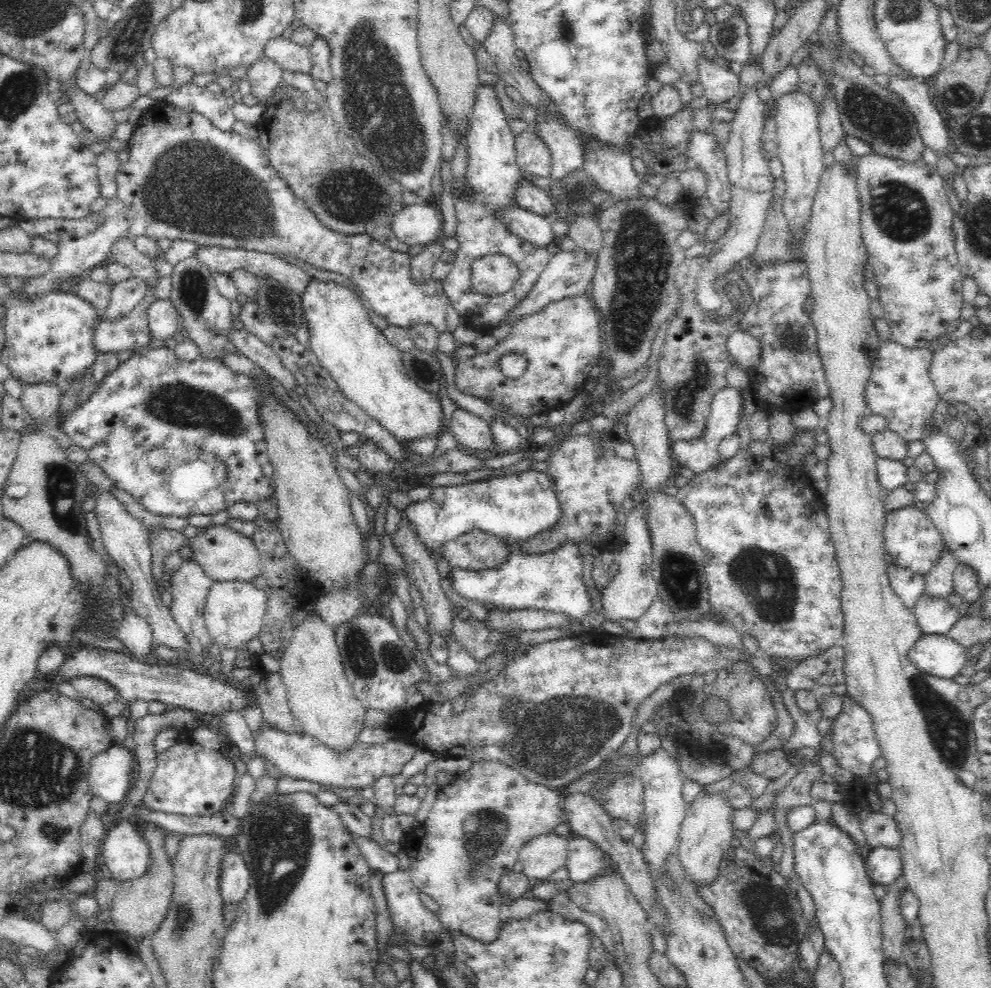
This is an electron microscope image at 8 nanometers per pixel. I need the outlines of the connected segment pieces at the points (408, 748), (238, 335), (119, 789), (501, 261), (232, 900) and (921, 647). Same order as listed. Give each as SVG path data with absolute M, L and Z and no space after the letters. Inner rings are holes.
M262 720L258 732L252 732L252 737L252 754L272 764L282 777L340 788L364 789L372 786L377 778L399 774L402 766L414 756L418 748L412 741L390 739L384 744L366 744L358 741L349 751L338 753L304 732L278 730L265 720Z
M244 329L232 330L227 338L238 356L250 359L270 378L278 381L287 392L293 395L296 384L295 377L284 367L281 359L270 346Z
M112 745L90 760L89 790L106 803L124 804L134 782L134 764L130 750L123 745Z
M503 254L484 255L471 266L472 288L485 296L505 295L518 276L517 266Z
M234 849L224 856L219 889L226 904L238 904L249 891L250 871L244 858Z
M929 634L918 639L908 651L912 664L926 674L953 679L965 667L965 648L945 634Z

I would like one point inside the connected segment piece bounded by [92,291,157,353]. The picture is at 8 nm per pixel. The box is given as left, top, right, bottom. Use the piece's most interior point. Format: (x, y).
(132, 333)

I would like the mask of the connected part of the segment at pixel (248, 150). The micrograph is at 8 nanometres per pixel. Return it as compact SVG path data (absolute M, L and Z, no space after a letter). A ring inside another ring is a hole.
M167 101L156 102L150 108L144 110L140 114L133 134L129 139L129 153L130 157L127 162L120 163L117 175L117 193L111 196L107 200L106 207L97 213L90 213L84 218L78 219L31 219L25 226L29 231L35 231L40 236L46 234L46 232L56 232L58 234L58 252L54 258L49 259L48 268L42 272L40 276L32 277L26 280L20 288L14 290L13 295L17 296L19 300L29 300L29 302L36 302L44 296L48 296L50 292L53 292L55 288L64 281L70 279L80 279L98 266L103 266L110 259L110 252L114 248L114 243L117 243L120 239L135 239L138 236L148 236L148 238L154 238L156 241L166 238L168 240L188 240L199 244L200 246L208 247L209 245L220 245L224 248L237 248L237 249L252 249L252 252L263 252L276 255L276 257L284 258L288 260L290 255L300 259L305 264L313 266L320 270L328 270L330 272L336 272L350 280L352 283L357 285L357 289L360 291L364 302L367 307L376 313L378 316L387 319L389 326L410 329L414 328L418 324L430 324L436 328L436 331L442 335L450 335L461 323L463 323L460 314L452 307L450 300L446 297L445 290L443 289L443 281L436 280L433 276L430 276L428 280L422 280L422 282L414 282L411 275L410 263L413 256L410 256L408 252L400 252L392 250L389 246L381 243L378 240L370 237L366 234L355 234L345 235L344 233L334 232L332 229L326 228L320 221L312 214L308 208L304 208L302 205L297 203L298 200L294 193L290 190L288 183L278 174L278 171L270 164L269 156L267 152L262 149L258 142L243 137L233 130L230 132L224 132L219 128L216 128L205 116L200 113L172 107L172 104Z

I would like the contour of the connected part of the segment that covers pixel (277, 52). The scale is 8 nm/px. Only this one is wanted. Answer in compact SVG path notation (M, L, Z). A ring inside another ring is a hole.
M276 37L264 45L263 54L276 61L283 70L309 73L312 59L308 47L300 46L289 38Z

